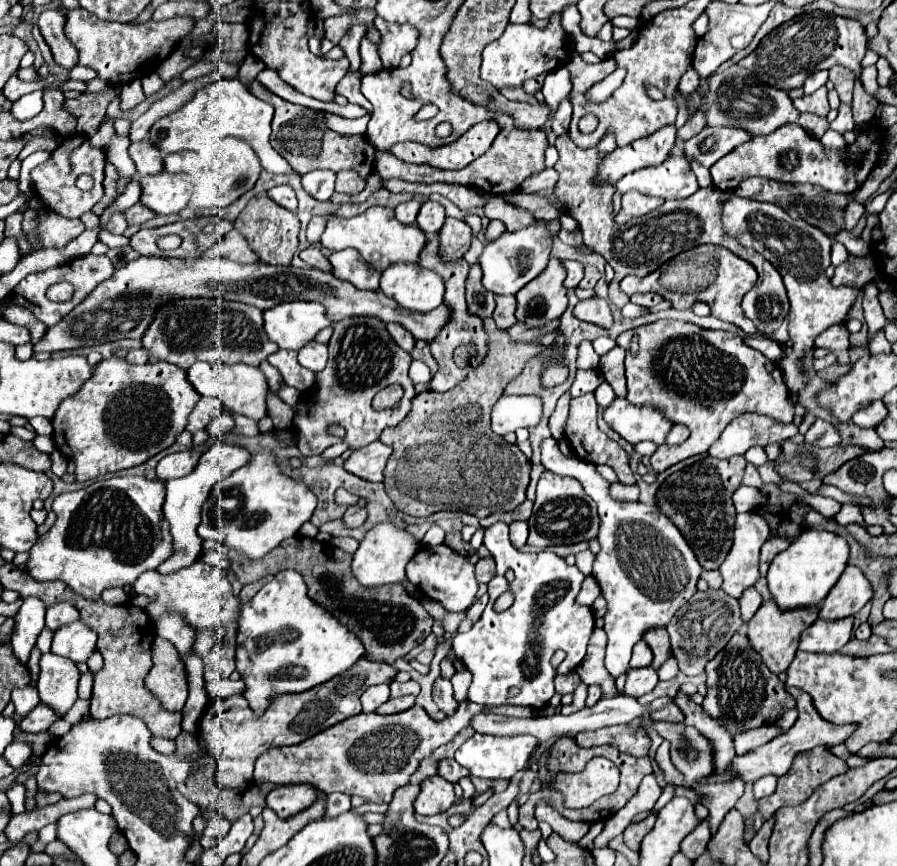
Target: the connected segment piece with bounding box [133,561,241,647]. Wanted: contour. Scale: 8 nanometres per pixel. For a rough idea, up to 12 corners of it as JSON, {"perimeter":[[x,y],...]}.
{"perimeter":[[195,561],[169,575],[145,571],[133,591],[151,597],[153,623],[179,613],[223,647],[241,601],[217,567]]}

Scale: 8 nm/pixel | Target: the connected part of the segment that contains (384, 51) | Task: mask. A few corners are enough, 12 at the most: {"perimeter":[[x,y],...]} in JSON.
{"perimeter":[[373,21],[381,31],[379,57],[395,69],[417,41],[411,25]]}

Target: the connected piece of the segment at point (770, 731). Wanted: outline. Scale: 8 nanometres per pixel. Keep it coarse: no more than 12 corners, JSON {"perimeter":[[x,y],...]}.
{"perimeter":[[765,725],[749,733],[733,735],[737,755],[765,745],[781,731]]}

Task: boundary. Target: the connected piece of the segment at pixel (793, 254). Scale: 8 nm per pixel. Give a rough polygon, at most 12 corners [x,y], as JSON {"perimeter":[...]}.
{"perimeter":[[731,197],[723,229],[781,273],[791,301],[793,395],[801,355],[847,319],[857,289],[825,275],[831,237],[773,203]]}

